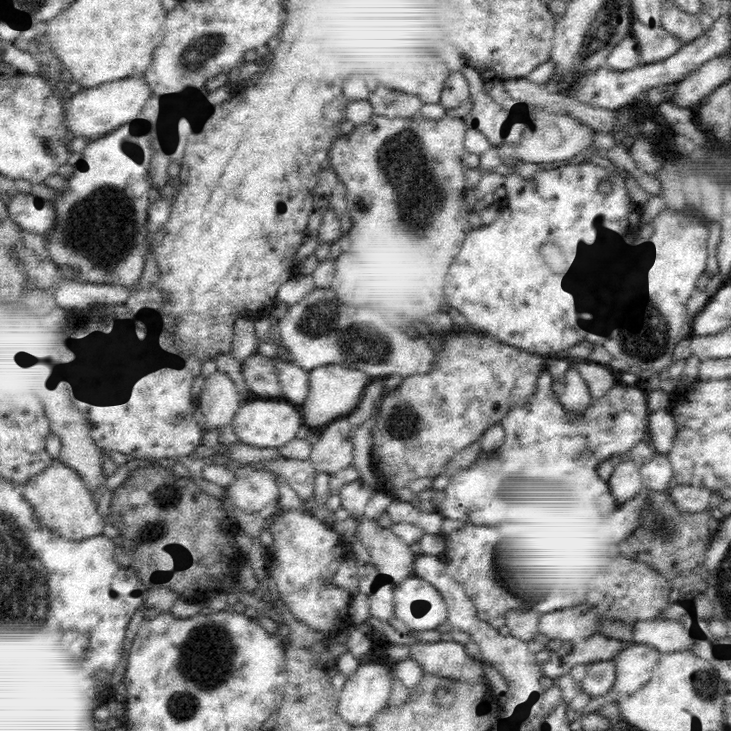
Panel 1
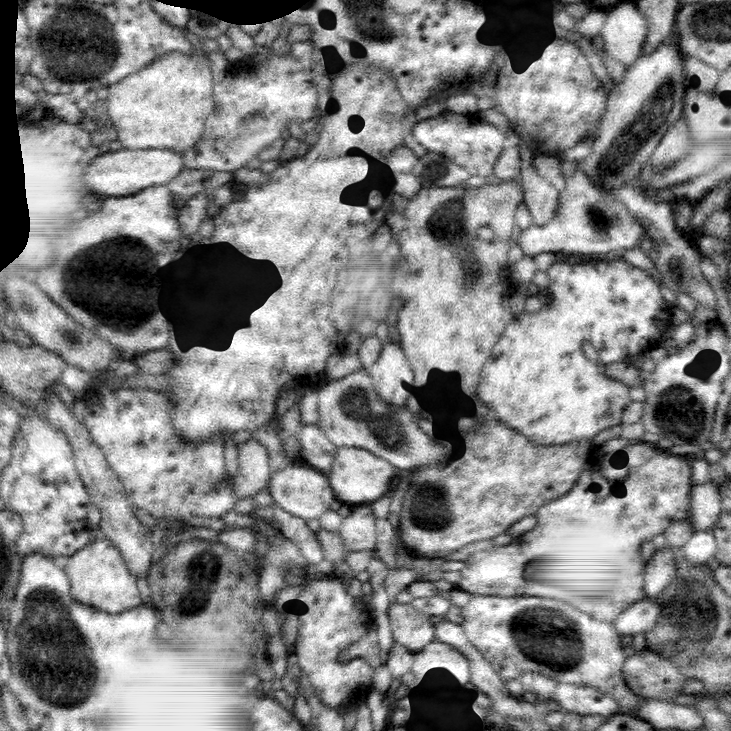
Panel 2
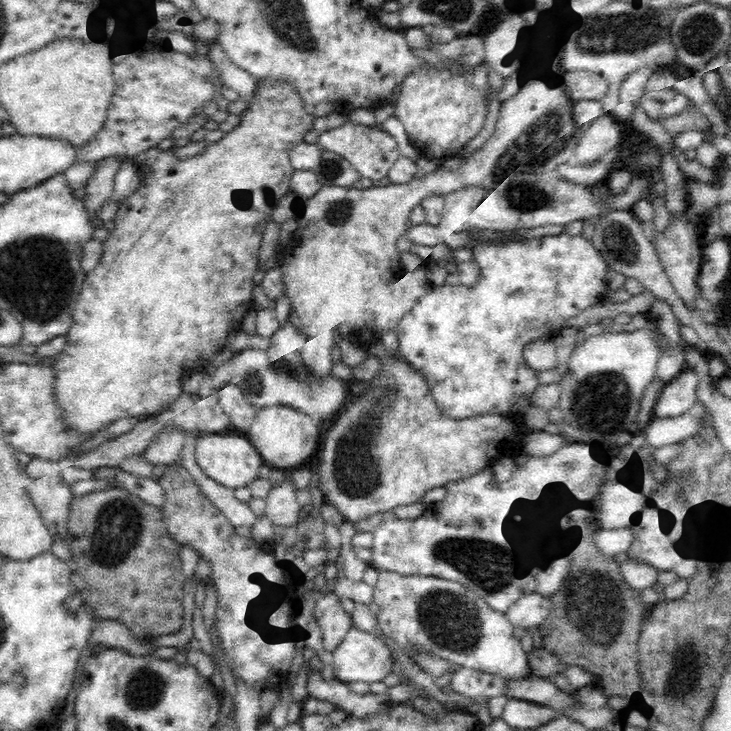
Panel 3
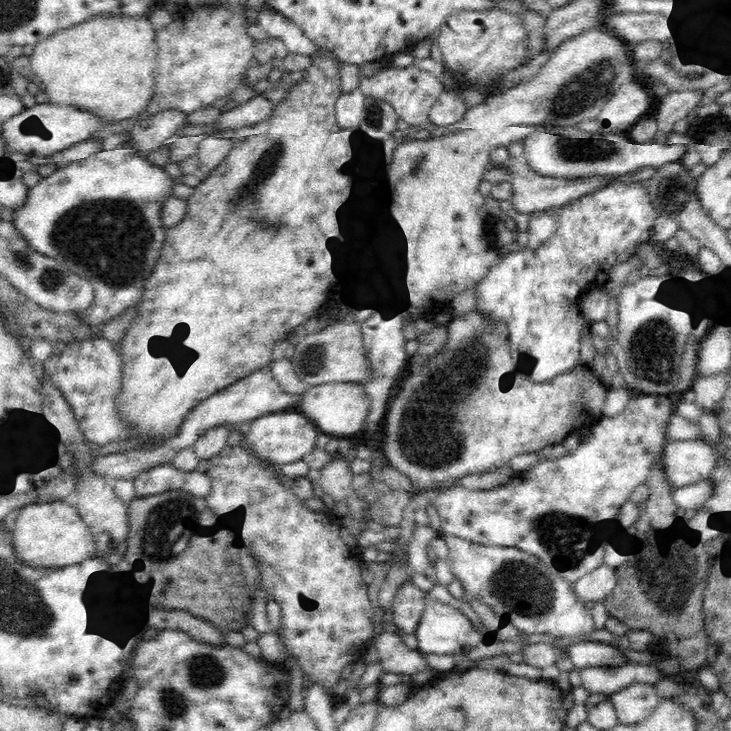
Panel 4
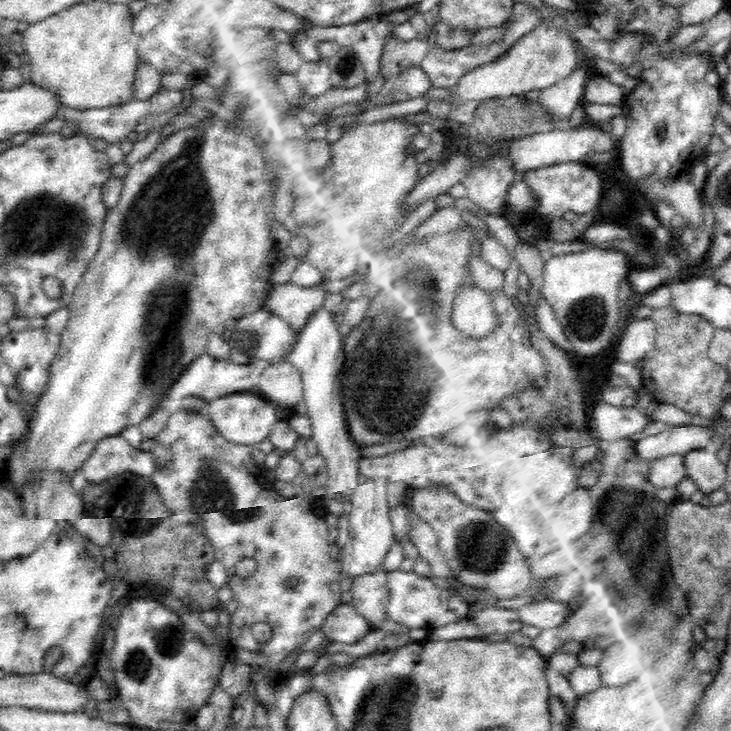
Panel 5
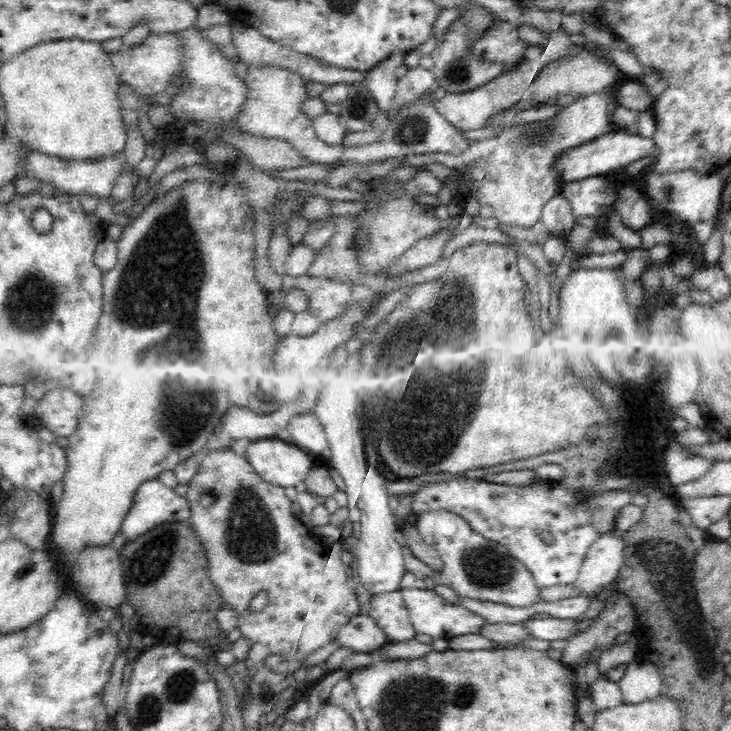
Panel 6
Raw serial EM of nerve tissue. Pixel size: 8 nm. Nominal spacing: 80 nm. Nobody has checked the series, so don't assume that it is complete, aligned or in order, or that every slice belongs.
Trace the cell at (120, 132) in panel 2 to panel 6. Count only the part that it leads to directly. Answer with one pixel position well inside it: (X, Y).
(62, 97)

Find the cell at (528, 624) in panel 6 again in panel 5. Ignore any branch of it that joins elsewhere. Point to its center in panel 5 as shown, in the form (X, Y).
(546, 614)

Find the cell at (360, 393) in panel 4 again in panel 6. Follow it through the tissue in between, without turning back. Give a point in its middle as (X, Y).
(307, 433)

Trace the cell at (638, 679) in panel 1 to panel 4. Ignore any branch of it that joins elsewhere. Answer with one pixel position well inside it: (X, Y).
(634, 703)

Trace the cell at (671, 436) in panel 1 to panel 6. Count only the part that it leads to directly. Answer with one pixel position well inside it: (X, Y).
(682, 467)

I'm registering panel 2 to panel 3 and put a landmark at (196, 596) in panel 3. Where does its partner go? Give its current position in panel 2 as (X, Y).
(275, 632)

